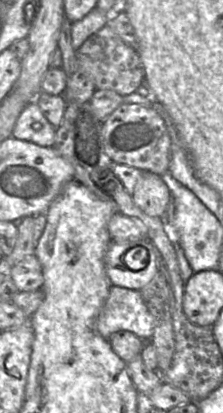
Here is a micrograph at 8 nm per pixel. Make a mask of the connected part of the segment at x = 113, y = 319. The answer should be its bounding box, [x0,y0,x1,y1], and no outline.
[96,285,153,342]

